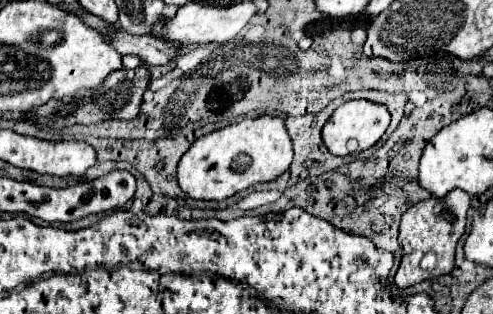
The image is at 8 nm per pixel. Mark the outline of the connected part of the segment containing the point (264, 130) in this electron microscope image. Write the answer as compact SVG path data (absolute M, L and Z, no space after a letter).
M260 116L242 120L198 138L178 162L180 188L194 200L226 200L254 184L282 176L292 162L292 142L284 120Z

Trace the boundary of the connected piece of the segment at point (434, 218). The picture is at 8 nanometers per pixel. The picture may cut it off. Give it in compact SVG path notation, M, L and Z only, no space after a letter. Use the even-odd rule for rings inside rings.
M454 190L450 192L446 198L438 200L438 198L428 198L422 200L418 204L414 204L404 216L402 216L402 224L400 224L400 236L398 242L404 250L400 268L394 276L396 284L400 288L408 288L412 284L418 284L422 280L428 278L436 278L436 276L444 276L450 274L454 268L454 252L456 252L456 244L460 240L460 236L464 234L466 228L466 212L470 206L470 194L466 194L464 190ZM426 252L436 252L438 256L438 264L434 270L422 270L420 268L420 260Z

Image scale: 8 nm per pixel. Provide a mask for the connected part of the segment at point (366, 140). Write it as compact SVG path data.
M350 100L344 102L334 110L334 114L328 118L328 122L322 128L322 140L330 154L334 156L346 156L346 154L356 154L362 150L368 150L374 146L382 134L386 132L390 124L390 112L382 104L374 104L368 100Z

